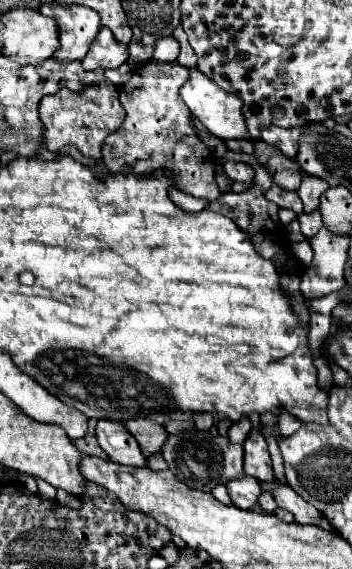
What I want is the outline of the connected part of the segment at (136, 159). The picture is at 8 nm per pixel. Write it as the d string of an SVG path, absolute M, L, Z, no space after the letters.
M150 60L136 66L132 78L118 88L126 118L122 126L104 140L102 160L112 174L150 176L156 170L166 170L172 174L178 190L212 202L220 196L214 184L214 154L190 126L190 110L178 96L178 88L186 80L188 68L180 64L159 64Z

